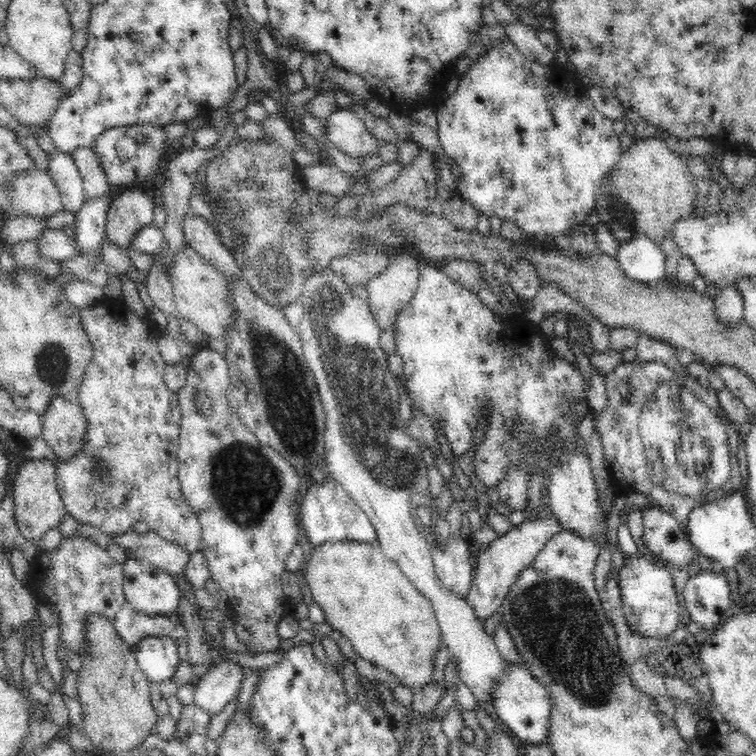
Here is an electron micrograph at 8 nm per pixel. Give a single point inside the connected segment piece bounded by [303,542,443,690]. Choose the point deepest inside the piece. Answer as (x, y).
(365, 596)

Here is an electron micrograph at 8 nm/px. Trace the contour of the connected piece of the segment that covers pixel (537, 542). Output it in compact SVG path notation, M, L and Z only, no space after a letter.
M547 516L544 520L532 518L518 526L512 526L506 533L496 538L496 542L492 542L488 550L474 550L475 569L467 599L473 604L480 622L487 625L488 616L500 610L504 597L515 583L520 571L534 560L546 546L547 540L562 529L564 528L557 516Z

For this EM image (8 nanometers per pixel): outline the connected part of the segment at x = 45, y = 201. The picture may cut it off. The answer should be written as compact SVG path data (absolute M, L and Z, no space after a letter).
M32 169L14 177L12 197L16 209L26 216L45 219L65 210L60 191L46 170Z

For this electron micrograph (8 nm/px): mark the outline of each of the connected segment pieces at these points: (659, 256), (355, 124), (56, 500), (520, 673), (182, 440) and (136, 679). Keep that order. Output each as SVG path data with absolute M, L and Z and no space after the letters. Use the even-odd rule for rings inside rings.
M638 235L623 242L617 248L616 260L620 263L626 277L643 284L654 284L664 281L666 272L666 256L659 247L659 241L646 235Z
M338 108L326 121L326 135L329 145L336 146L350 158L362 163L362 156L376 154L380 150L378 140L365 125L365 122L348 108Z
M36 459L26 461L20 465L13 480L13 501L15 506L15 517L21 534L28 541L36 542L50 530L61 525L62 519L68 515L65 504L57 487L57 465L48 459Z
M505 661L506 674L499 680L493 692L493 704L489 707L499 723L507 726L512 733L527 745L548 743L551 733L550 715L553 698L550 689L530 674L526 667L510 665Z
M206 348L193 354L187 383L177 393L182 412L177 448L179 479L183 497L198 515L202 527L201 551L210 567L211 578L228 595L233 618L249 632L250 639L244 643L250 653L258 654L279 649L282 639L278 634L278 624L291 604L282 591L282 574L287 570L285 560L305 532L298 507L304 488L294 466L272 447L264 446L233 412L229 406L230 388L229 361L223 353ZM198 396L211 399L213 412L210 415L202 415L202 411L198 413Z
M94 617L90 622L88 622L88 639L89 645L85 648L85 653L82 653L79 658L82 661L81 668L76 674L78 674L79 679L77 680L77 694L79 701L81 702L81 710L83 712L83 730L86 737L90 738L95 749L99 752L119 752L119 751L132 751L143 745L144 740L148 738L154 730L156 730L157 722L159 721L159 716L157 711L151 702L150 698L150 685L147 676L141 671L138 666L134 651L130 650L130 647L118 637L118 633L114 630L114 625L110 624L110 621L106 620L106 617Z

